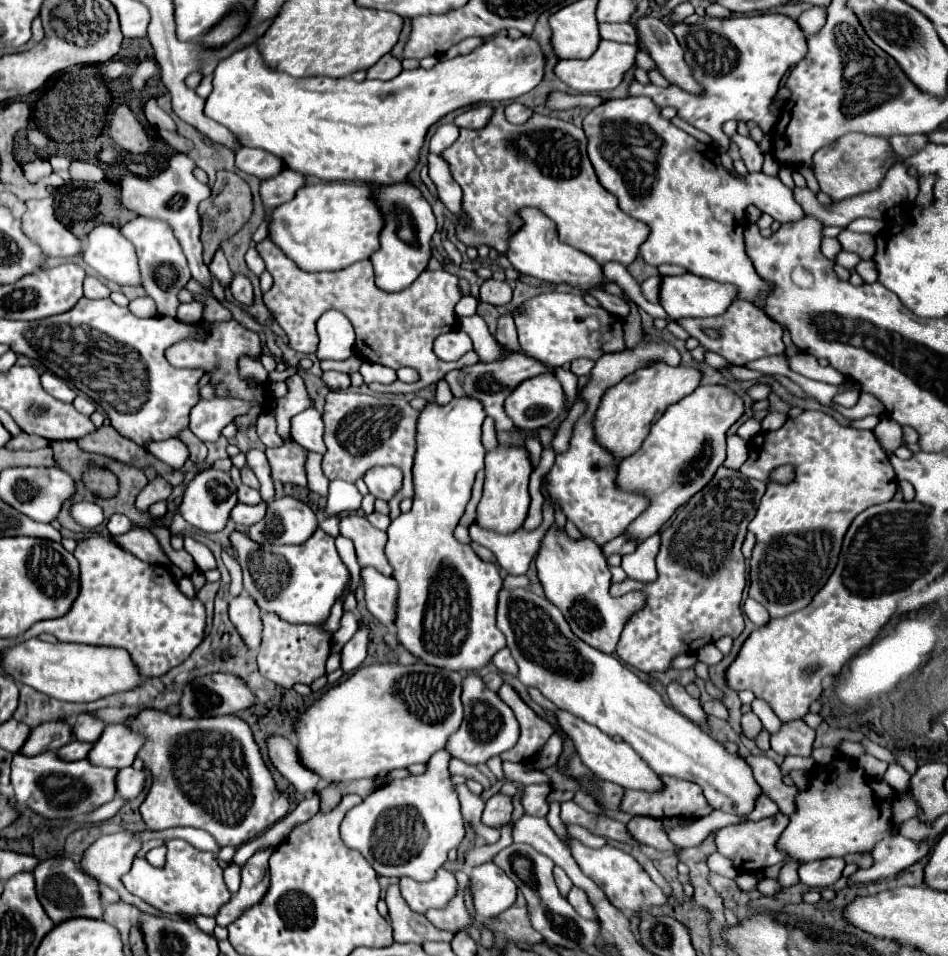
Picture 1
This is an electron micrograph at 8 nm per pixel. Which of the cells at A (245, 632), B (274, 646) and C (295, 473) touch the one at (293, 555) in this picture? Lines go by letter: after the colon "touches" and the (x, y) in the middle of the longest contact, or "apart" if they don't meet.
A: touches (254, 599)
B: touches (290, 622)
C: apart

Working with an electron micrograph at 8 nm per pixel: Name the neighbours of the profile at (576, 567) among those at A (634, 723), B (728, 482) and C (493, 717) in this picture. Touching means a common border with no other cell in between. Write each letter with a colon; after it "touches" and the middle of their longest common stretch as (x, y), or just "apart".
A: touches (572, 630)
B: touches (632, 612)
C: apart

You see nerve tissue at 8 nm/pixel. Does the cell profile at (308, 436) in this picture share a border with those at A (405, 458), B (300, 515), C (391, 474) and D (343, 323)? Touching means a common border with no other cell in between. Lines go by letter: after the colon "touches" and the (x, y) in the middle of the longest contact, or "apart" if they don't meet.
A: touches (322, 434)
B: apart
C: apart
D: apart

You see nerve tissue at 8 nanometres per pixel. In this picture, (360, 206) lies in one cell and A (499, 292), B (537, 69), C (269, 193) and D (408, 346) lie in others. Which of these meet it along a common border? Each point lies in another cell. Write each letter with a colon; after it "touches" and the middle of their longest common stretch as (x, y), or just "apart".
A: apart
B: touches (342, 181)
C: touches (288, 200)
D: touches (307, 271)

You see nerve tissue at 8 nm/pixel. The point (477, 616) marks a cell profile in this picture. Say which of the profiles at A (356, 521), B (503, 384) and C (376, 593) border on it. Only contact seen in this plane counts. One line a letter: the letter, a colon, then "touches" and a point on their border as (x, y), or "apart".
A: touches (387, 556)
B: touches (475, 398)
C: touches (397, 601)

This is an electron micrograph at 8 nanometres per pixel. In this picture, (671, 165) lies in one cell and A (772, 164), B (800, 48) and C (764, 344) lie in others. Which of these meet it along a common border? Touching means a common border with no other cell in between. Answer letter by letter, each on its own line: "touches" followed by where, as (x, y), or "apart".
A: touches (768, 174)
B: touches (648, 97)
C: touches (748, 301)

